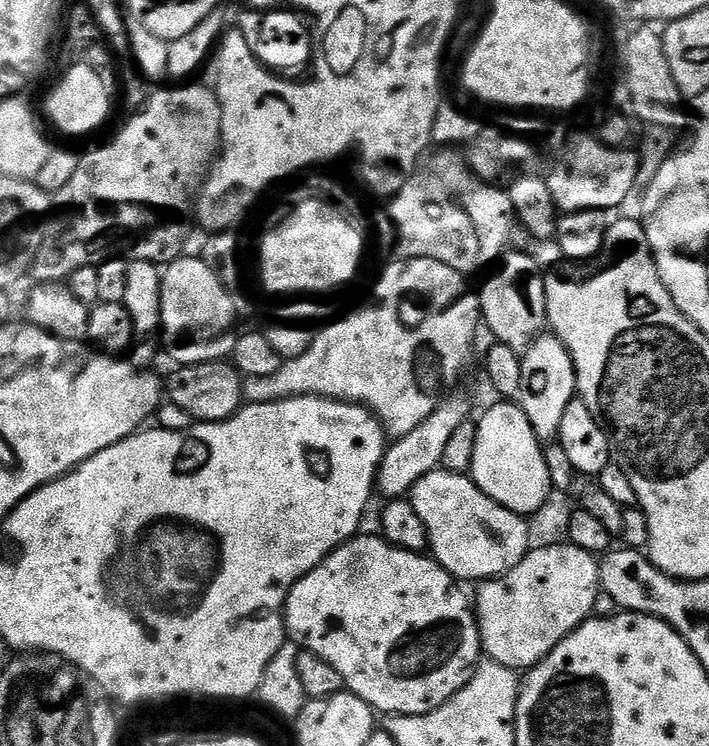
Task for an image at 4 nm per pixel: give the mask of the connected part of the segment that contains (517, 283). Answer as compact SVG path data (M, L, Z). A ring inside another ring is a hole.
M509 251L496 273L478 288L483 327L492 331L492 340L505 344L510 350L523 354L545 331L546 310L545 273L540 273L536 260L524 252ZM504 264L504 265L503 265ZM501 267L501 268L500 268ZM500 268L500 269L499 269Z

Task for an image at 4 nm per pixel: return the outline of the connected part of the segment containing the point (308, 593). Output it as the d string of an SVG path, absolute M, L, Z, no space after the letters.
M357 535L355 538L347 540L345 544L336 548L318 567L310 574L300 577L296 585L290 590L288 600L284 604L284 626L286 636L297 649L312 652L322 662L328 662L342 674L344 686L347 691L353 692L362 702L366 702L377 713L387 714L388 716L421 716L430 714L438 710L458 690L470 682L472 671L482 659L482 649L480 647L480 628L476 625L476 617L470 607L470 600L464 597L461 585L455 576L452 576L441 564L437 564L431 555L418 552L408 552L405 548L395 548L387 540L376 536Z

